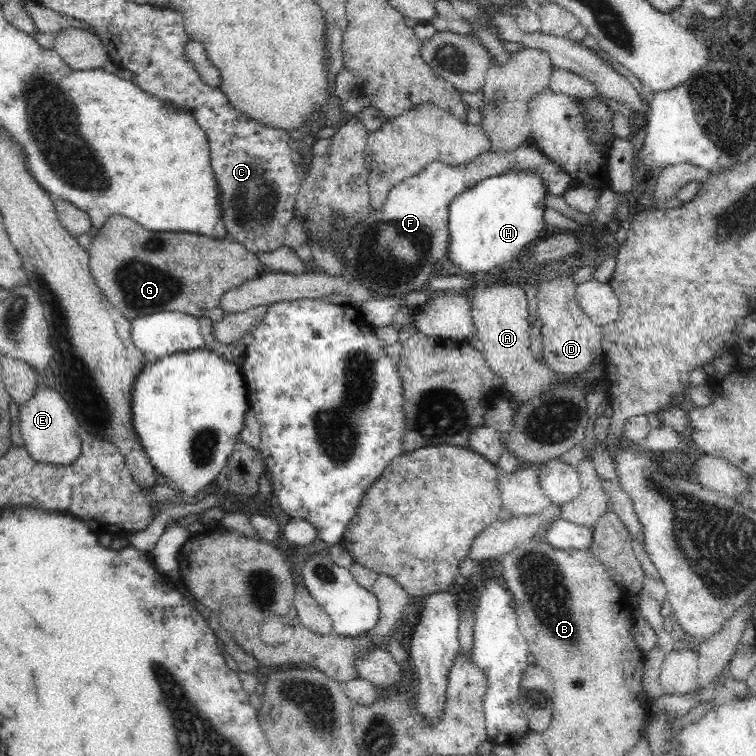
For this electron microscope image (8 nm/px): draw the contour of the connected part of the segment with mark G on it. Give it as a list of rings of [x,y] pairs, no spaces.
[[[114,216],[108,218],[105,225],[99,229],[97,234],[91,238],[91,244],[89,246],[89,267],[91,268],[92,277],[96,287],[100,289],[104,297],[108,300],[109,304],[112,304],[128,321],[132,321],[142,316],[149,316],[156,312],[180,312],[194,316],[196,319],[201,317],[206,318],[210,310],[217,308],[218,302],[220,302],[220,296],[228,290],[234,290],[242,286],[242,284],[249,282],[250,280],[258,277],[258,270],[261,268],[261,262],[255,254],[252,254],[245,246],[242,246],[239,242],[232,240],[230,237],[225,236],[223,239],[210,238],[206,236],[200,236],[199,234],[190,233],[172,233],[172,232],[160,232],[153,231],[144,228],[141,224],[130,220],[124,216]]]

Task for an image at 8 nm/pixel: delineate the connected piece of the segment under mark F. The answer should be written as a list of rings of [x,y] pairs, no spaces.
[[[524,144],[502,154],[489,150],[474,162],[459,168],[432,162],[416,176],[392,186],[379,209],[371,208],[368,215],[347,230],[347,242],[331,247],[345,274],[356,279],[356,283],[364,284],[372,299],[405,297],[414,290],[426,288],[436,262],[445,256],[448,204],[481,180],[506,172],[520,174],[524,170],[535,174],[543,182],[545,190],[554,196],[563,196],[570,189],[565,172],[544,158],[532,144]]]

